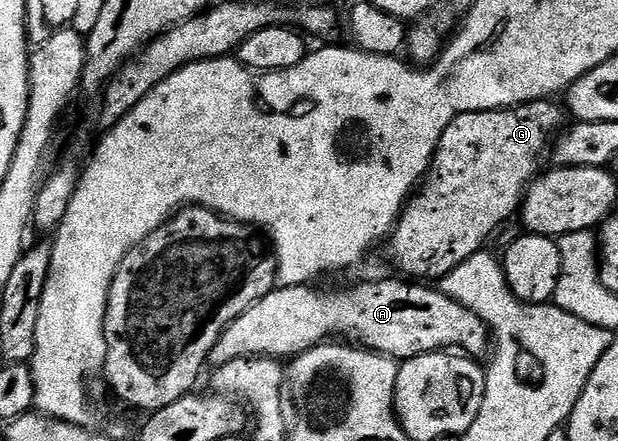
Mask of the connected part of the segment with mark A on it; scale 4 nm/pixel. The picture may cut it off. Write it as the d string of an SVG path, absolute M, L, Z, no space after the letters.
M402 278L399 279L383 279L380 283L363 283L360 287L349 288L348 291L314 291L314 286L311 285L304 285L301 287L276 286L274 291L270 291L264 299L254 303L248 311L241 313L241 317L237 317L237 321L233 321L222 333L220 333L217 345L213 345L213 349L211 350L211 357L209 360L210 366L216 369L234 359L249 359L252 357L284 357L283 355L287 355L286 357L294 357L303 351L313 349L318 343L328 342L329 337L338 337L343 341L354 341L358 346L366 347L369 351L380 351L382 355L388 355L391 359L396 361L406 361L409 359L416 359L422 355L432 355L435 351L447 353L452 349L458 349L462 354L476 361L483 361L488 358L493 343L489 338L487 326L481 321L481 317L477 317L477 313L465 309L465 305L461 305L458 299L450 299L441 289L435 288L434 291L434 289L431 288L434 286L424 285L419 281L404 281Z

